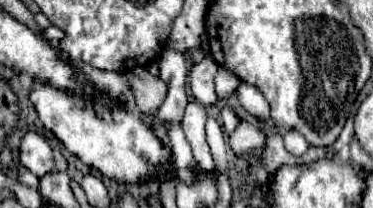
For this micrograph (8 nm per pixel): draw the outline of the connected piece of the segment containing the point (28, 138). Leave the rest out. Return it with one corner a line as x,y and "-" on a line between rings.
28,131
20,141
18,153
20,153
20,163
38,177
42,177
44,173
50,173
54,169
52,149
46,143
46,139
38,133

